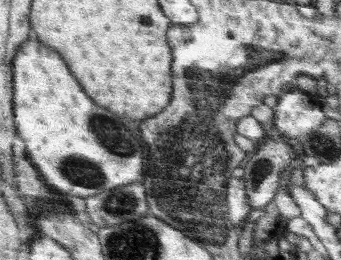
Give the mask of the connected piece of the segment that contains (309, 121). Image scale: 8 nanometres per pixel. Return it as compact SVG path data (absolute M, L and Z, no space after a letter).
M291 88L285 91L273 106L273 125L286 138L299 141L315 131L325 120L322 106L316 96Z

